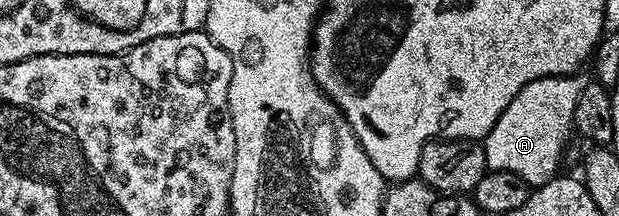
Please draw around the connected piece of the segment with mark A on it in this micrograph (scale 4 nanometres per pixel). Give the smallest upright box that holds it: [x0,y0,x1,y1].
[484,75,587,187]

